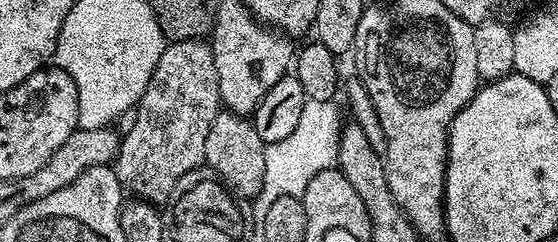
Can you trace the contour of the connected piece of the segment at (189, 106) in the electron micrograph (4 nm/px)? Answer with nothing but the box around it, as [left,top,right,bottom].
[115,39,220,205]

